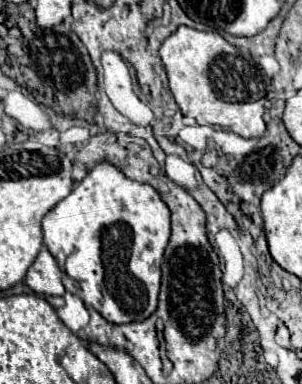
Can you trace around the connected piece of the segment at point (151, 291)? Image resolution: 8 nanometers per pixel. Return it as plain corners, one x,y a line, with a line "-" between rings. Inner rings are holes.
99,163
87,177
43,217
43,243
51,255
65,255
63,285
69,293
83,299
87,307
97,309
111,323
129,323
147,319
157,307
161,261
169,241
169,211
151,185
127,179
117,167

